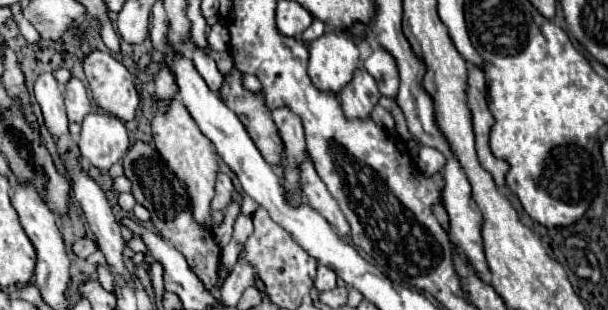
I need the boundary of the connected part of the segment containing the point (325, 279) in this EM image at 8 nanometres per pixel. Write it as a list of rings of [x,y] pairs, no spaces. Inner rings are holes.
[[[320,266],[318,268],[318,276],[316,276],[316,280],[314,280],[314,286],[316,286],[316,290],[332,290],[332,288],[336,288],[336,274],[334,274],[334,270],[330,270],[330,268],[326,268],[326,266]]]

